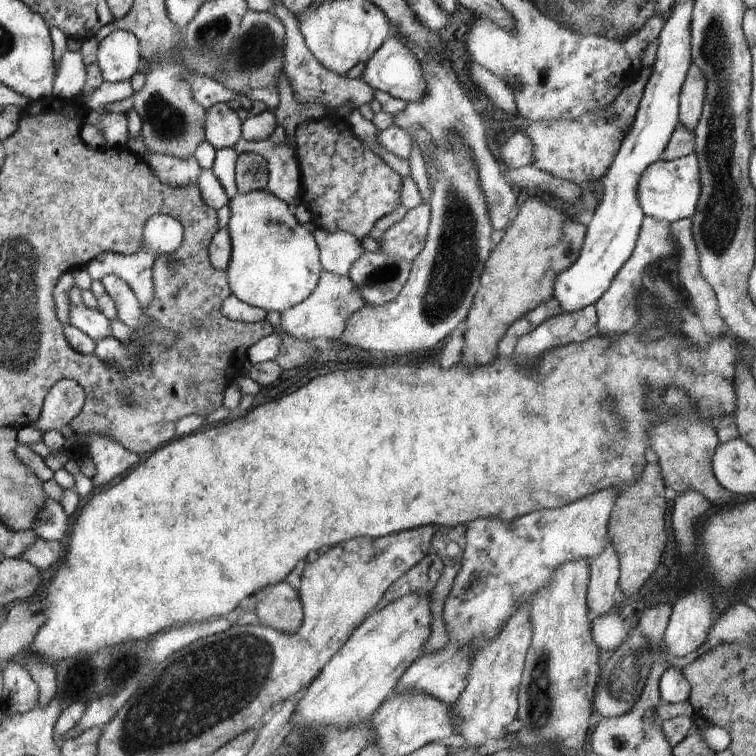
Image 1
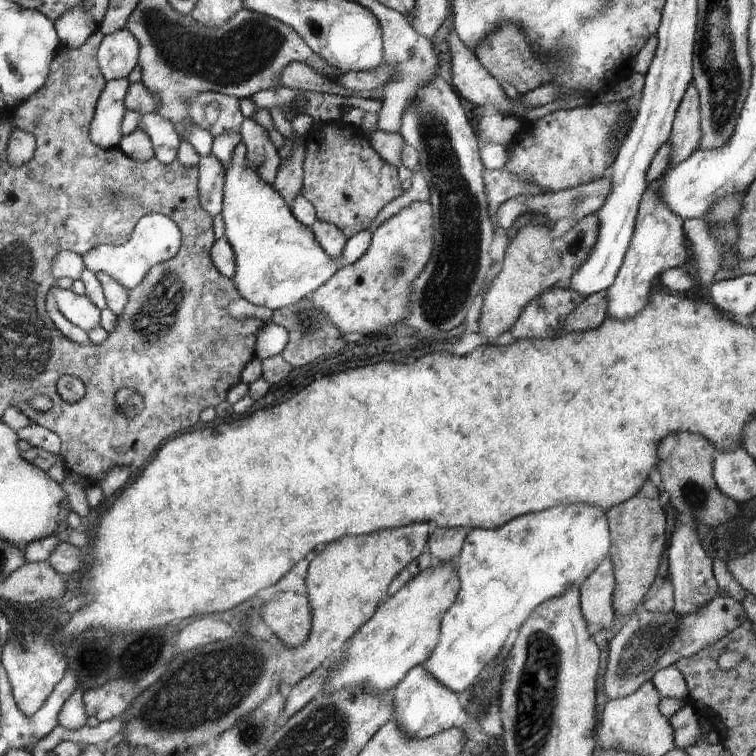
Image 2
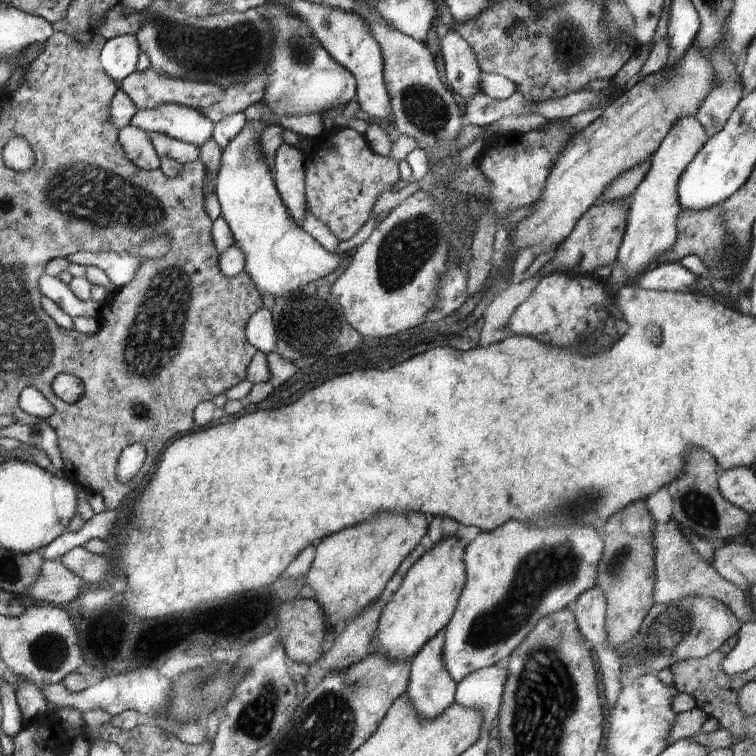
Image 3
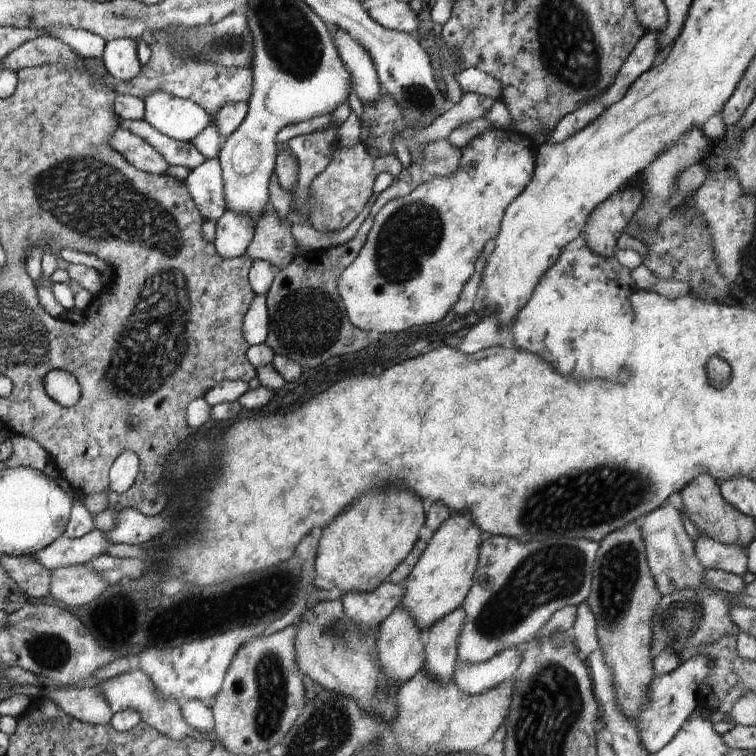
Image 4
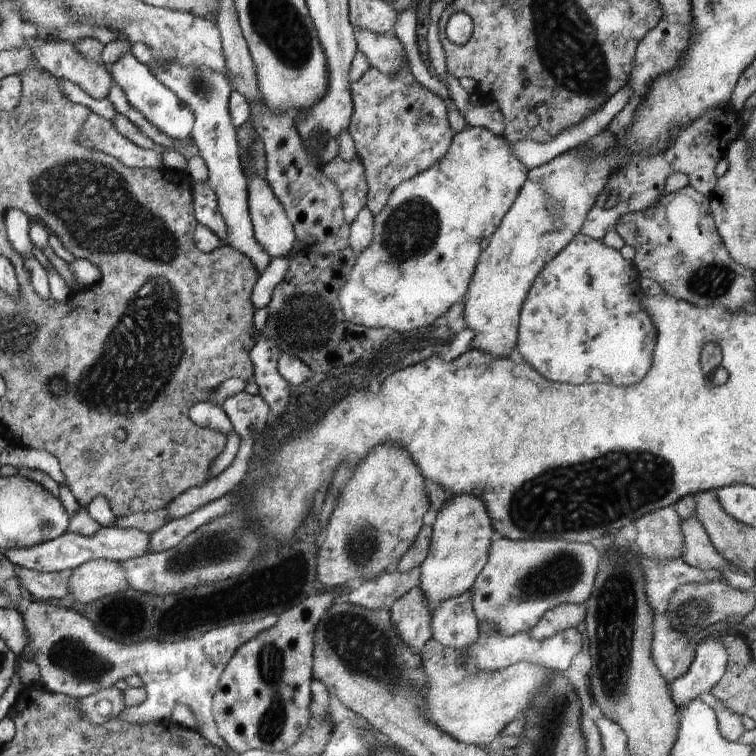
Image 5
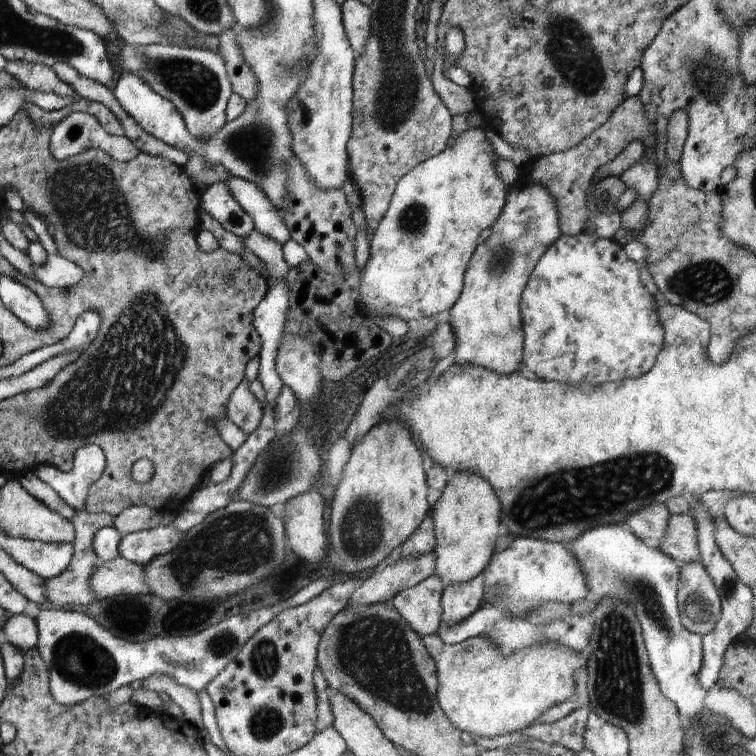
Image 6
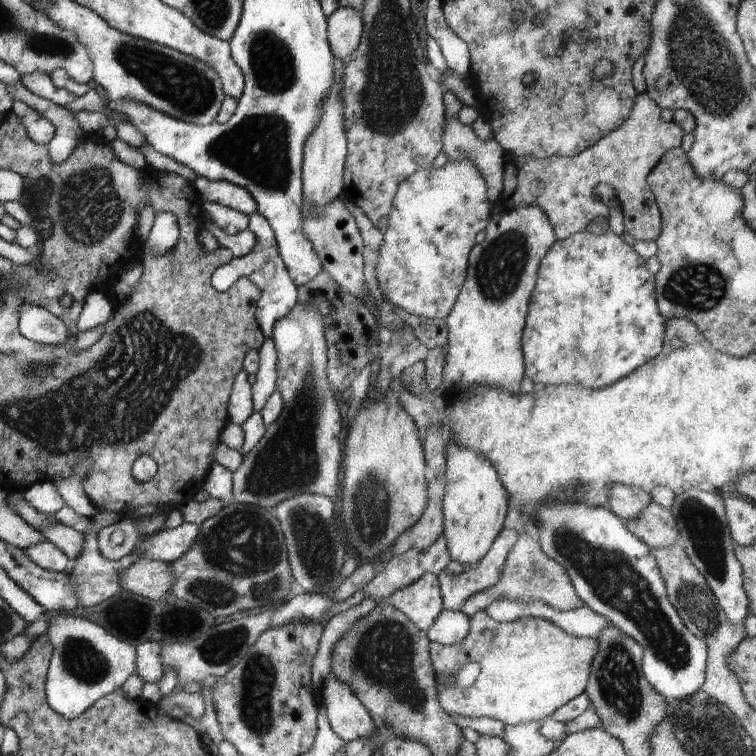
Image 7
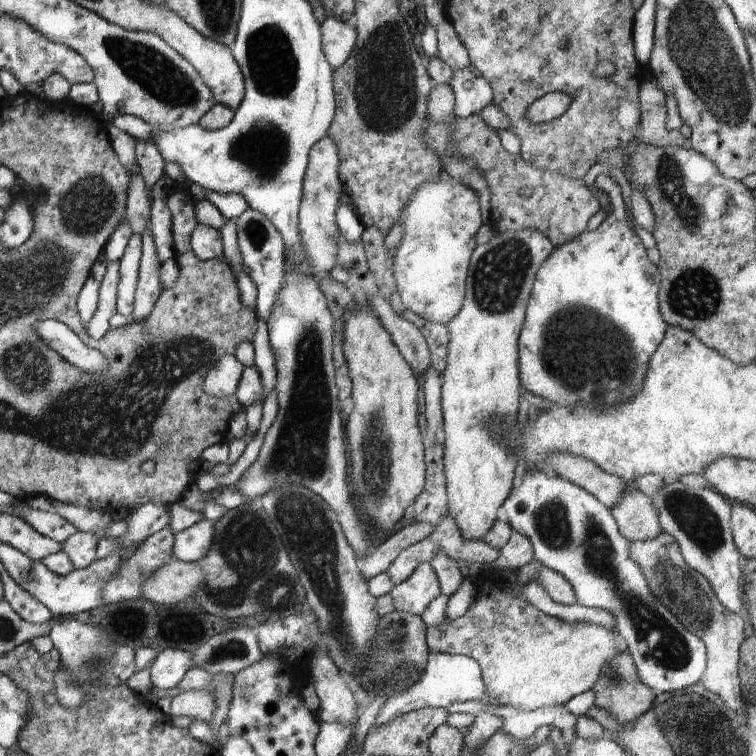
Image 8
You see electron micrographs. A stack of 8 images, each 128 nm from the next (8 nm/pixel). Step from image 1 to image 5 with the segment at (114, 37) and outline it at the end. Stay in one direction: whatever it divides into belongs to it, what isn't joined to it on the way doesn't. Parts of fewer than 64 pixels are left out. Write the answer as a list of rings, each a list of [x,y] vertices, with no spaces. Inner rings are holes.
[[[131,52],[108,66],[111,77],[126,95],[128,104],[137,110],[148,122],[172,140],[190,138],[194,114],[166,85],[163,85]]]

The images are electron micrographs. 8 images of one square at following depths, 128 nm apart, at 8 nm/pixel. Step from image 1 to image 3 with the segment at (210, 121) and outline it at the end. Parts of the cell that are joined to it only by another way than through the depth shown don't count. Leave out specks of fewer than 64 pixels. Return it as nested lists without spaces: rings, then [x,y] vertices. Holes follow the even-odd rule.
[[[148,67],[145,71],[134,71],[118,85],[139,109],[151,109],[159,107],[159,104],[176,103],[199,110],[213,123],[217,123],[224,118],[224,115],[244,111],[248,106],[261,102],[266,79],[264,72],[246,80],[245,83],[236,83],[234,86],[222,89],[220,85],[214,83],[188,81],[170,75],[159,75],[158,71]]]

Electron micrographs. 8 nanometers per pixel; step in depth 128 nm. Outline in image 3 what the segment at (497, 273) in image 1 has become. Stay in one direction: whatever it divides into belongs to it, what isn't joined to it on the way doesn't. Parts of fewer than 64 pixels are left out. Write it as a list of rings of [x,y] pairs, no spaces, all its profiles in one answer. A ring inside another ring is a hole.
[[[630,198],[594,203],[580,217],[566,240],[549,256],[558,264],[555,271],[566,271],[568,275],[588,275],[600,267],[611,267],[617,261],[621,238],[627,227],[629,204]]]

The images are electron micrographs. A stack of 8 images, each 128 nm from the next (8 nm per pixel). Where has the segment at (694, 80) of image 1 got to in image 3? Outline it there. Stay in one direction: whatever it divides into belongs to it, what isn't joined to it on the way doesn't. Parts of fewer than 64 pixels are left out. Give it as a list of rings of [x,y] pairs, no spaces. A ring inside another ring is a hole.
[[[695,116],[682,117],[672,125],[651,156],[647,175],[630,196],[627,227],[617,254],[617,261],[623,264],[630,284],[642,271],[656,264],[655,256],[670,250],[677,241],[677,218],[681,209],[677,195],[678,181],[708,139]]]

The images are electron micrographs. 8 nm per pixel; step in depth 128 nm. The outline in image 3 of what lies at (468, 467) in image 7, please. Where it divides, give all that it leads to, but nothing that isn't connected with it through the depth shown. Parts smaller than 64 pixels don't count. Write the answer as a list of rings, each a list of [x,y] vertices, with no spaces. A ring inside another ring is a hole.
[[[457,534],[446,537],[426,551],[410,567],[398,590],[386,598],[379,625],[372,640],[372,651],[384,655],[391,661],[407,660],[445,628],[456,610],[467,579],[463,561],[465,548]]]

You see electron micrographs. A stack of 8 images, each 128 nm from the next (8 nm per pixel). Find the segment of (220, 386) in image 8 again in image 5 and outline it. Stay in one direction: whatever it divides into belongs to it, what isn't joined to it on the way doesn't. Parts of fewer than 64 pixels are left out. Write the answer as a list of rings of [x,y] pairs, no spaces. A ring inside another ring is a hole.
[[[242,391],[236,394],[236,396],[231,396],[228,400],[225,400],[220,408],[228,415],[233,428],[238,436],[240,436],[240,446],[237,455],[231,465],[219,476],[208,479],[202,486],[189,488],[186,492],[179,494],[172,500],[167,506],[171,520],[188,516],[188,514],[192,514],[192,512],[208,504],[210,501],[216,500],[230,491],[234,491],[234,488],[238,488],[238,483],[246,476],[249,468],[248,463],[251,462],[250,458],[254,454],[254,444],[263,436],[263,430],[267,426],[269,406],[259,394],[251,395],[246,393],[246,391]]]

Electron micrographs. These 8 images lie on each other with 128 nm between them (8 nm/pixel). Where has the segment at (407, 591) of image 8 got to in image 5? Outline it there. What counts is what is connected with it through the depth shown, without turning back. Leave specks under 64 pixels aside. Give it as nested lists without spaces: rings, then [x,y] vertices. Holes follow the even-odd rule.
[[[414,587],[389,608],[397,635],[415,653],[423,651],[427,640],[433,637],[433,612],[420,587]]]

